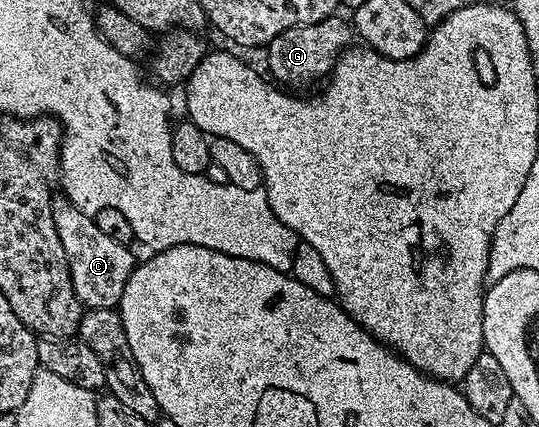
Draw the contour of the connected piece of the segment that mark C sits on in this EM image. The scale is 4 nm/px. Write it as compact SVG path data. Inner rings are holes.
M60 196L53 201L54 224L58 228L58 236L62 240L62 248L66 248L70 280L74 284L74 292L80 305L90 310L116 310L122 300L122 292L126 288L126 280L130 280L132 269L138 265L138 258L128 251L129 247L118 240L110 240L103 232L98 232L98 224L91 214L83 214L73 202Z

